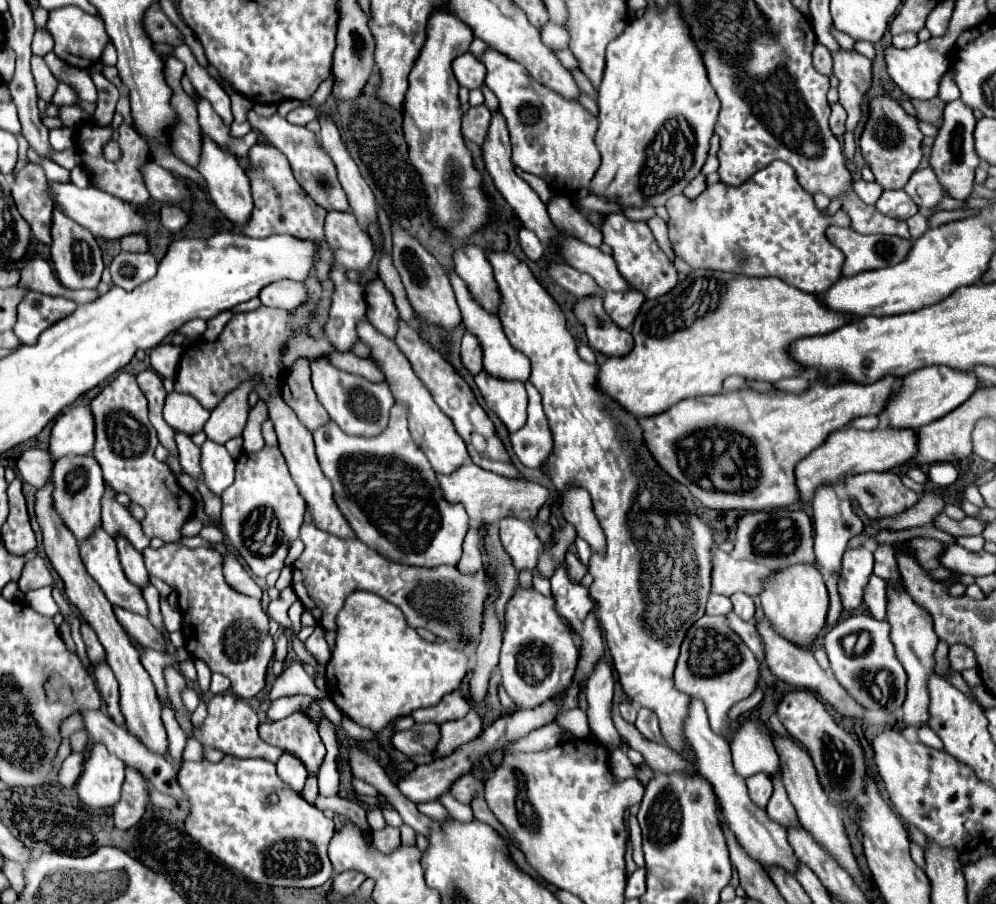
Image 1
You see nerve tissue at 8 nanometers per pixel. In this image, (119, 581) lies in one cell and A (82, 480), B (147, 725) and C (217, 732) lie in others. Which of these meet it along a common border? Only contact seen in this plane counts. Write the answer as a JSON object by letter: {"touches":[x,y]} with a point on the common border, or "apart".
{"A":{"touches":[91,536]},"B":{"touches":[93,578]},"C":"apart"}

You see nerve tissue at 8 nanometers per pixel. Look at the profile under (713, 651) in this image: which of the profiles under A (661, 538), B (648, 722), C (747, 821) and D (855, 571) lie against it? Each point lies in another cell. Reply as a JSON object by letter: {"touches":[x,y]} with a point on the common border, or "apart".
{"A":{"touches":[678,657]},"B":"apart","C":{"touches":[708,717]},"D":"apart"}

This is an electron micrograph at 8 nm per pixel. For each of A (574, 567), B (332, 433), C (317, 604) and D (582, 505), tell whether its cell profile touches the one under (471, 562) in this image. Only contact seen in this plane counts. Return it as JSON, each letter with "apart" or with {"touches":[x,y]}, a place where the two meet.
{"A":"apart","B":{"touches":[462,544]},"C":{"touches":[467,574]},"D":"apart"}

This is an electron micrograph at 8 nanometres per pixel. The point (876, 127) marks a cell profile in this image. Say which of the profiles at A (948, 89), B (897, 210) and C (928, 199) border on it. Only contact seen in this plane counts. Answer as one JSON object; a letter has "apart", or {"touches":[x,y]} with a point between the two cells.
{"A":"apart","B":{"touches":[893,189]},"C":{"touches":[909,178]}}

